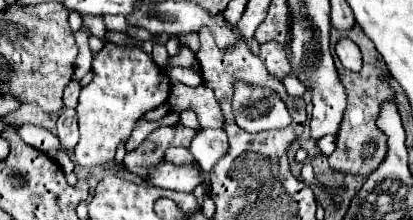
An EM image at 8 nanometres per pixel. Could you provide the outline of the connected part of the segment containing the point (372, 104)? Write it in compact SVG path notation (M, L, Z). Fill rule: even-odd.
M354 27L352 31L336 31L336 29L331 29L330 50L334 61L336 61L340 79L344 83L346 91L348 91L348 107L346 107L344 119L340 123L340 131L336 135L336 143L340 143L340 173L370 175L370 173L374 173L380 167L380 163L384 161L384 157L388 153L386 135L378 129L376 119L378 119L378 113L380 113L380 109L382 109L382 105L386 101L396 101L394 89L390 87L392 75L388 71L386 63L380 59L380 53L376 51L374 43L360 31L360 27ZM342 37L352 39L360 47L362 57L364 57L362 71L352 73L352 71L348 71L348 69L342 67L340 59L335 54L335 45L338 43L338 39L342 39Z

